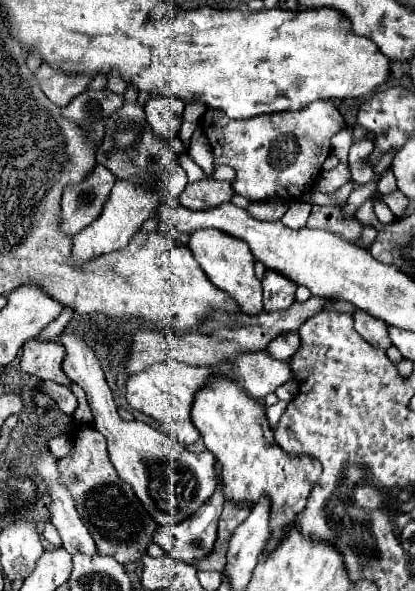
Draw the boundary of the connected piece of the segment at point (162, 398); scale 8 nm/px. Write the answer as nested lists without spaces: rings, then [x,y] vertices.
[[[164,361],[158,365],[150,365],[150,369],[144,369],[142,373],[130,375],[126,381],[126,401],[132,409],[146,413],[148,417],[162,423],[162,427],[176,437],[182,445],[192,445],[200,439],[198,429],[192,425],[190,419],[190,405],[194,399],[194,393],[204,385],[214,371],[210,367],[192,367],[182,365],[178,361]]]

